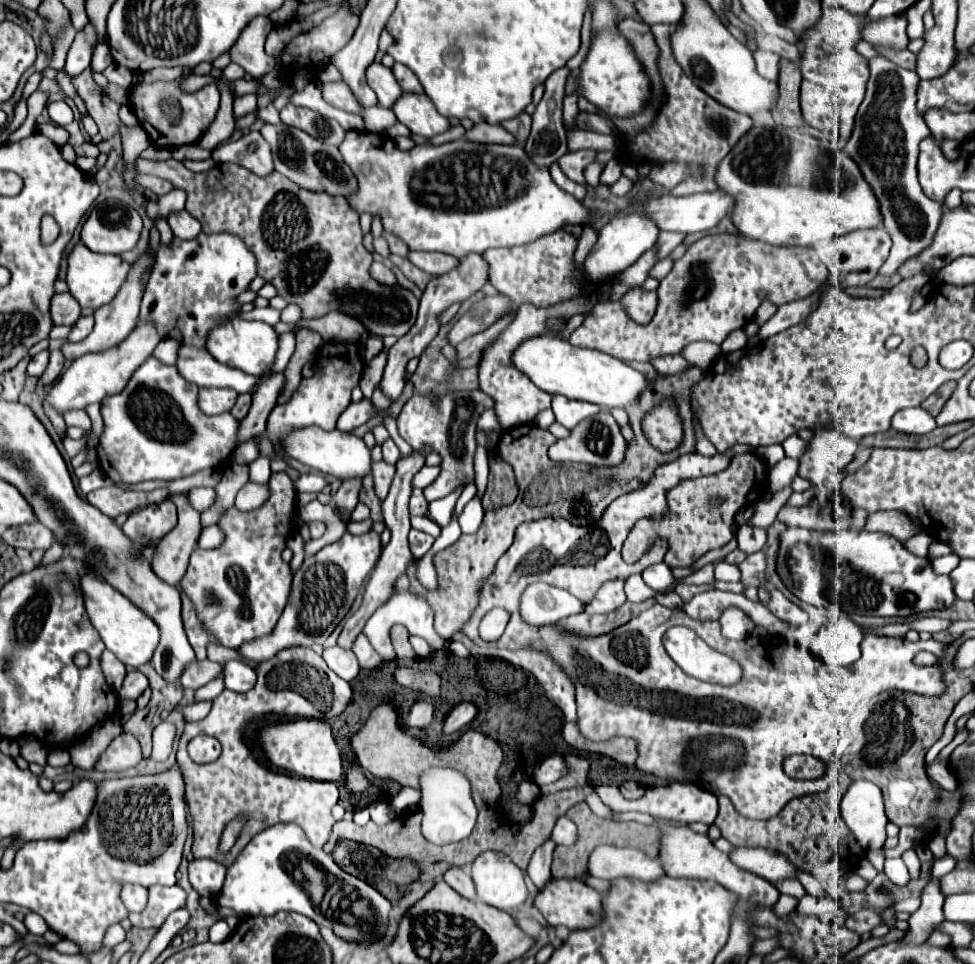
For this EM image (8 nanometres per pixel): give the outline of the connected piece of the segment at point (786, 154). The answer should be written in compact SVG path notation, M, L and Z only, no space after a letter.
M765 125L751 127L745 137L741 137L733 147L733 151L721 161L717 171L717 185L737 199L737 205L731 213L733 225L745 237L777 247L811 247L820 241L820 244L812 247L821 249L823 255L831 241L841 237L839 235L883 225L881 205L877 203L877 197L873 195L867 179L861 175L857 163L853 163L853 159L849 159L849 155L845 155L843 151L821 149L809 135L805 137L803 133L795 133L793 129Z

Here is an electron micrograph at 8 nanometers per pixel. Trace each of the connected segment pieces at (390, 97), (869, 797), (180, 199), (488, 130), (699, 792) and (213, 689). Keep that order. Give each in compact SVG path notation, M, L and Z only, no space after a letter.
M373 63L367 69L367 83L369 87L377 93L379 105L385 109L391 109L395 105L395 101L401 97L401 85L397 83L395 75L391 69L383 67L381 63Z
M853 781L841 801L841 815L863 849L883 847L889 819L885 815L882 791L875 783Z
M173 189L169 195L159 197L157 203L149 203L149 205L147 205L147 215L149 215L151 219L155 219L155 217L167 217L167 215L173 213L173 211L181 211L181 209L185 207L185 201L187 201L185 191Z
M477 123L473 125L467 133L465 139L471 143L513 143L513 135L507 133L501 125L491 125L491 123Z
M671 783L671 785L663 785L663 787L651 787L645 791L645 795L641 799L631 801L631 807L633 807L633 811L649 813L653 817L677 821L677 823L685 823L685 825L689 825L693 821L711 825L717 817L717 797L711 791L705 791L697 783Z
M219 675L219 677L215 677L213 681L209 681L207 685L203 685L201 689L195 691L195 701L203 701L203 699L213 701L223 689L225 689L225 685L223 685L223 675Z

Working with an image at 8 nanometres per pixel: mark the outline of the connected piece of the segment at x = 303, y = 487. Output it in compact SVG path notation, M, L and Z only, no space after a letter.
M307 473L307 475L301 475L297 481L295 481L295 493L319 493L323 487L325 487L325 477L323 473Z

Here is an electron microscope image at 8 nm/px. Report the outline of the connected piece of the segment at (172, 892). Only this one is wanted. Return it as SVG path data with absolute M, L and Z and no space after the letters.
M153 885L149 887L149 903L145 911L141 913L129 913L129 921L133 927L155 927L159 929L163 921L179 907L183 907L187 901L187 893L183 887L173 885L173 887L163 887L163 885Z

